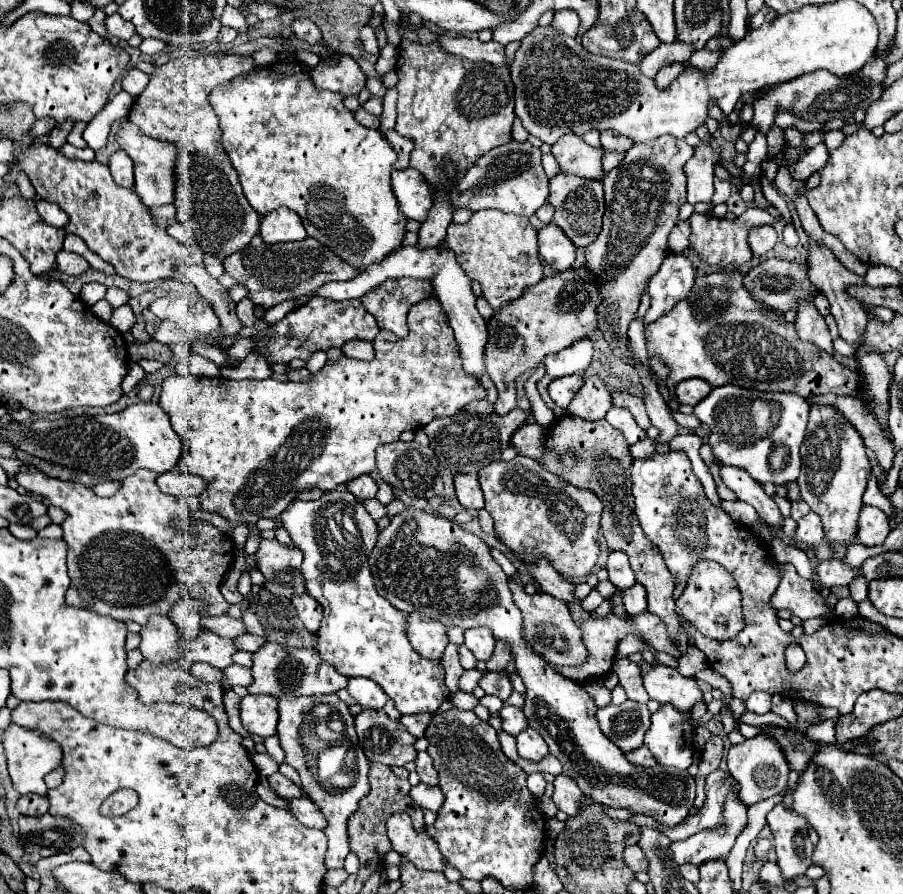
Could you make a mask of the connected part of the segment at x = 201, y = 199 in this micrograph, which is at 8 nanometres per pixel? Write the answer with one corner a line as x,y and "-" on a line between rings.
240,55
178,57
156,69
156,75
150,77
148,87
128,113
128,119
138,125
144,135
172,141
178,147
180,157
174,199
178,219
194,231
200,247
206,247
206,251
220,251
222,259
248,245
252,235
258,233
260,215
248,205
238,183
238,173
232,169
222,149
218,117
208,103
208,95
216,85
252,69
256,69
256,63

